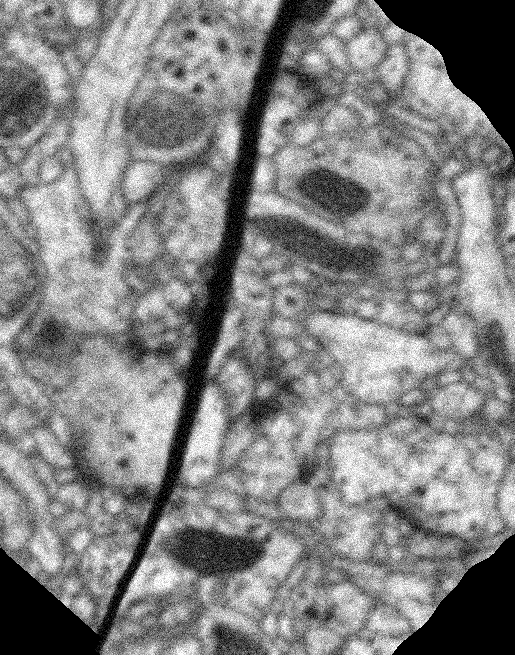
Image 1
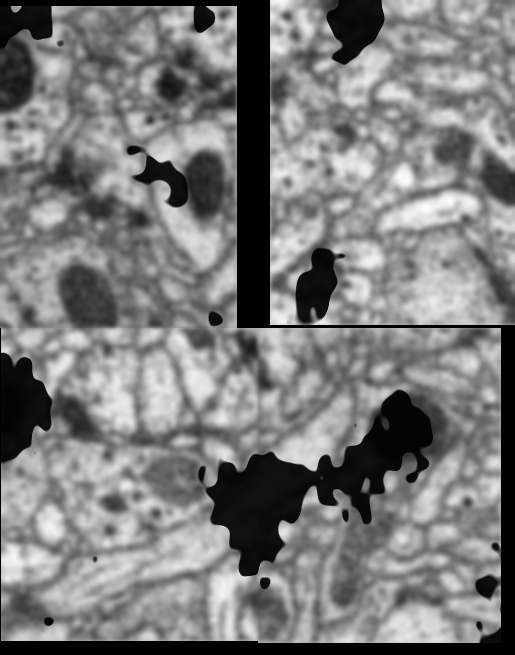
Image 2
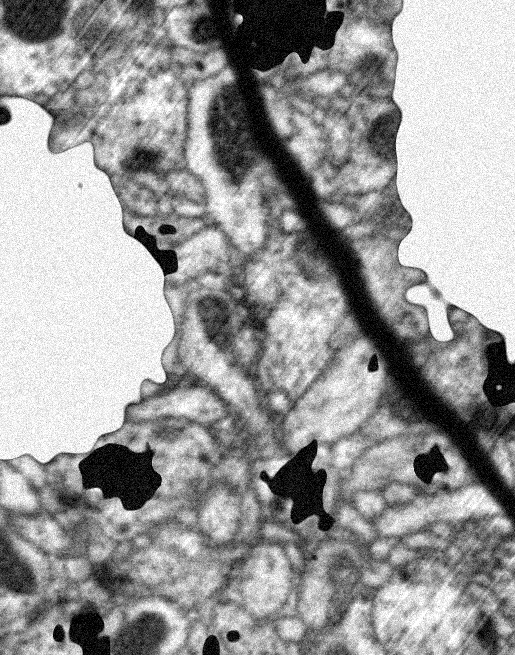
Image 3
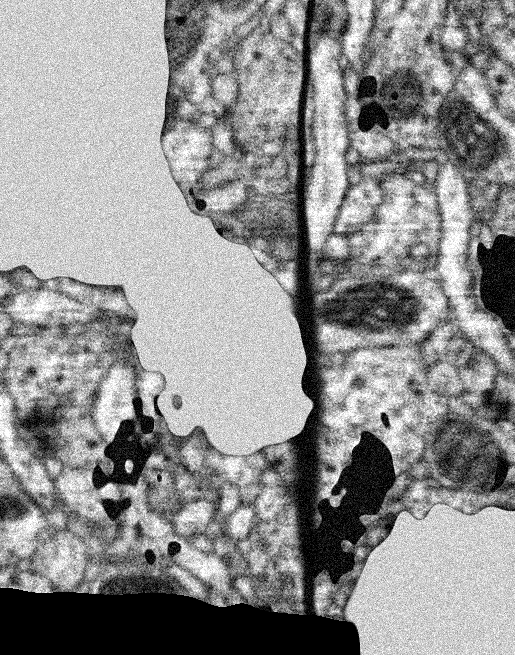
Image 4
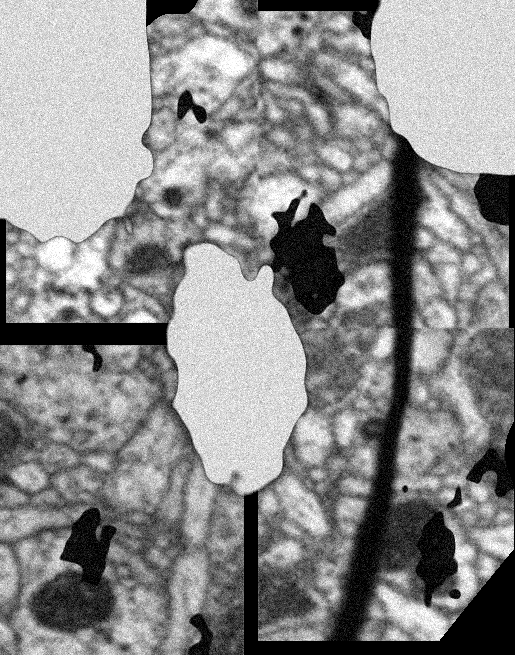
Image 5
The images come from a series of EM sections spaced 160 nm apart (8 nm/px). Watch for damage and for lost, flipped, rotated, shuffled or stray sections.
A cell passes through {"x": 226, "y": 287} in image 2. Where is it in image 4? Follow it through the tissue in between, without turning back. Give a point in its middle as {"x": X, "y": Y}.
{"x": 362, "y": 201}

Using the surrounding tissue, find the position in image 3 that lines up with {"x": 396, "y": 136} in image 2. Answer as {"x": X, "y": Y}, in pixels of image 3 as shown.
{"x": 347, "y": 117}

